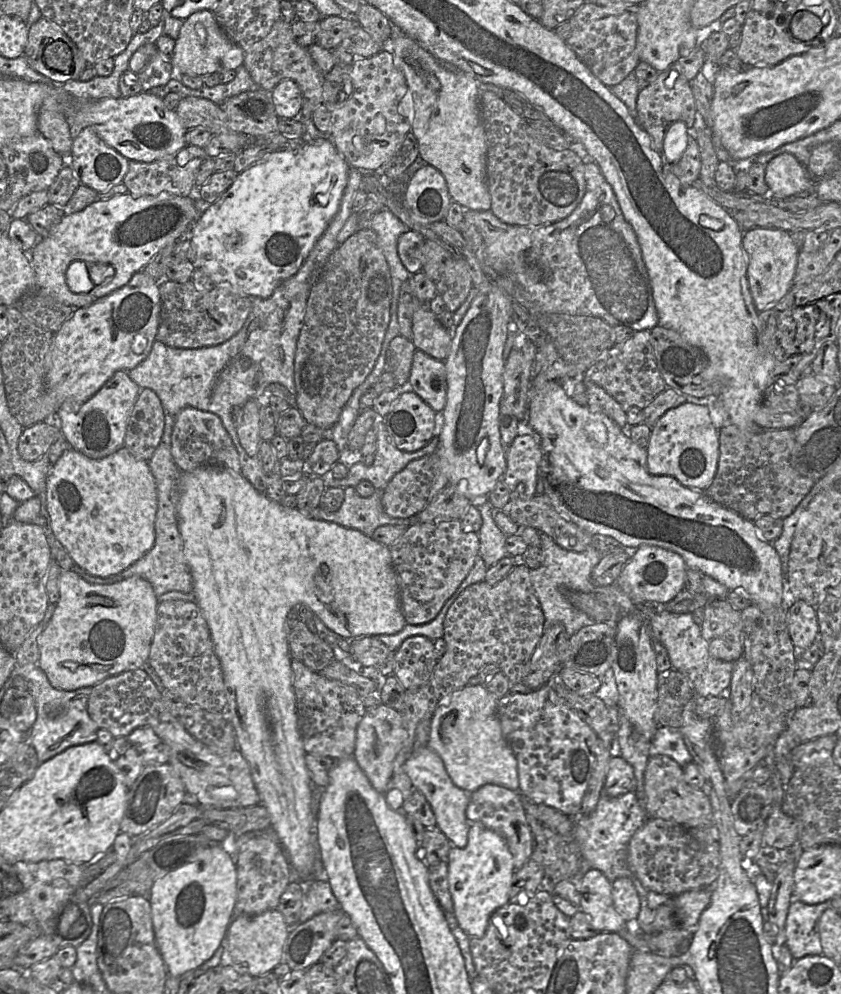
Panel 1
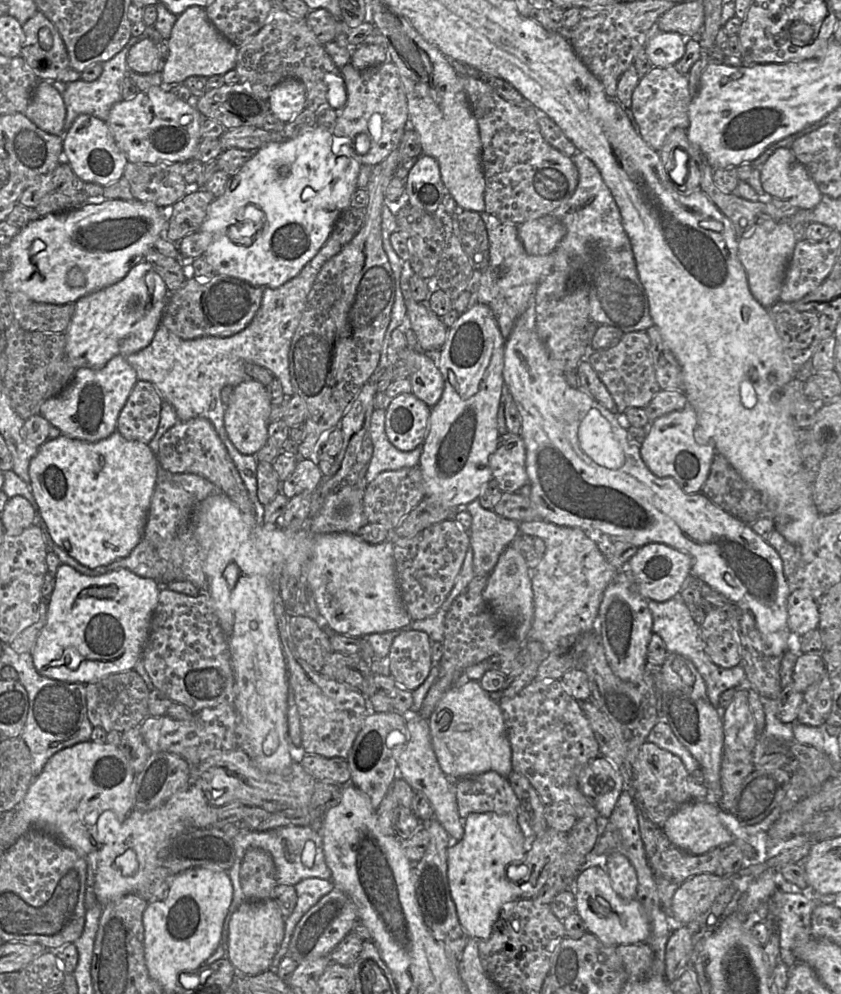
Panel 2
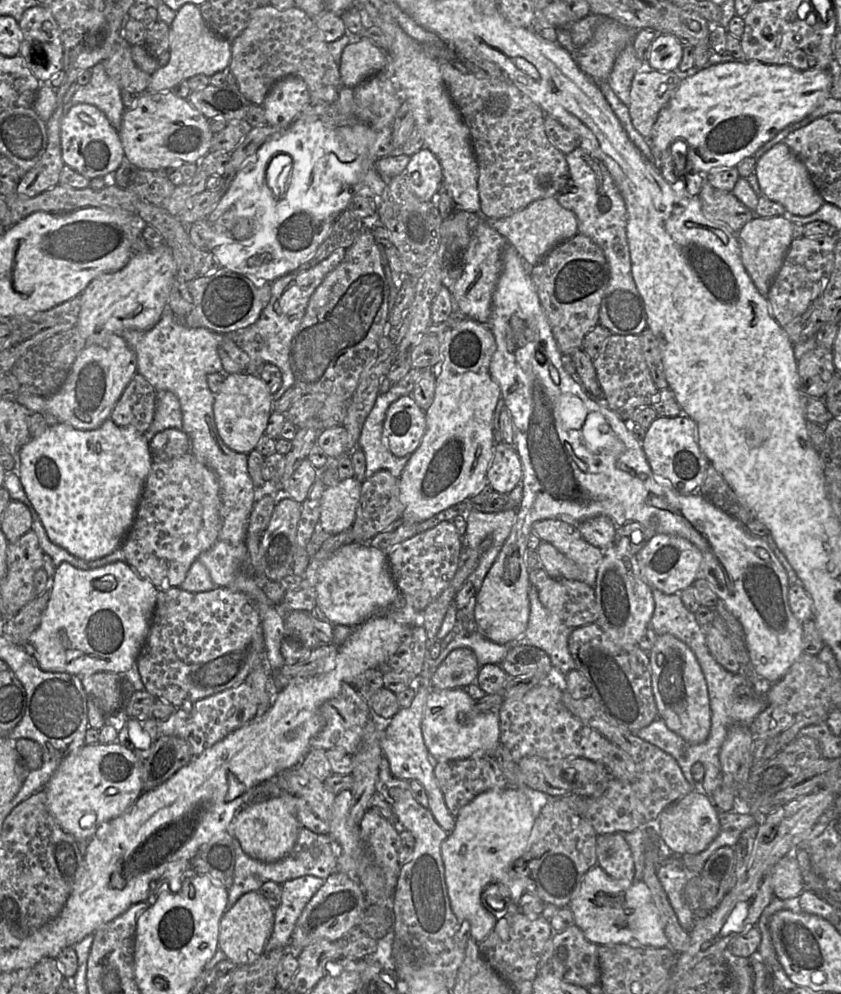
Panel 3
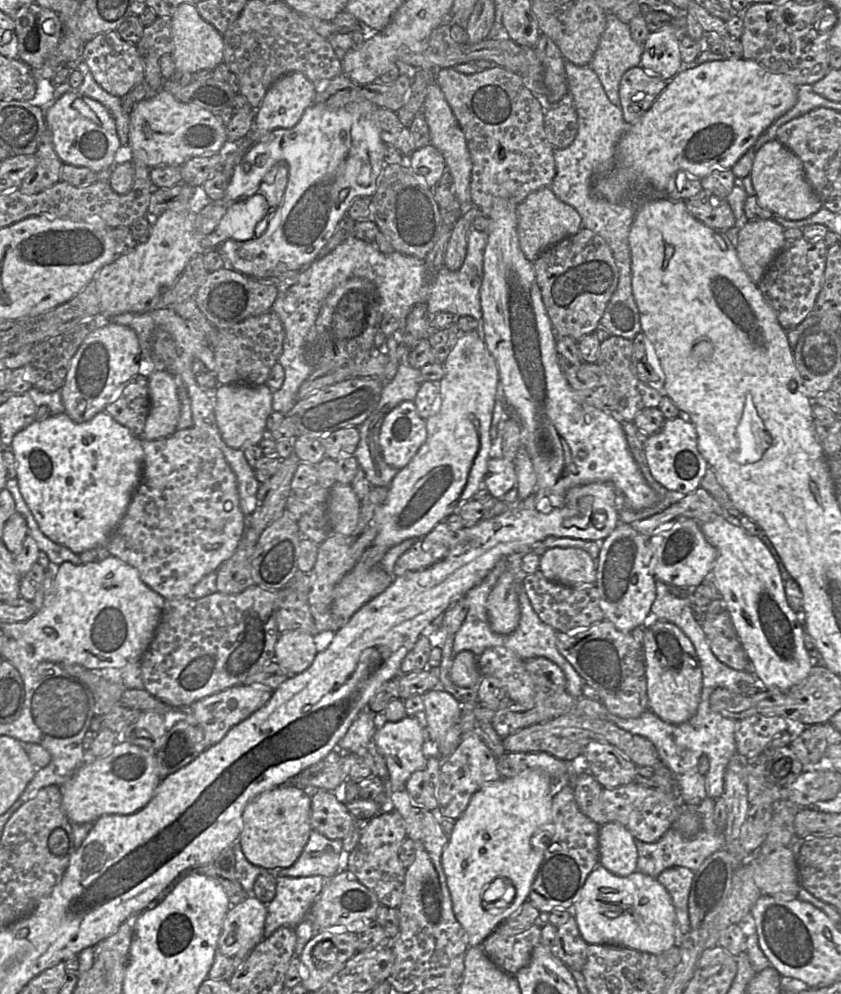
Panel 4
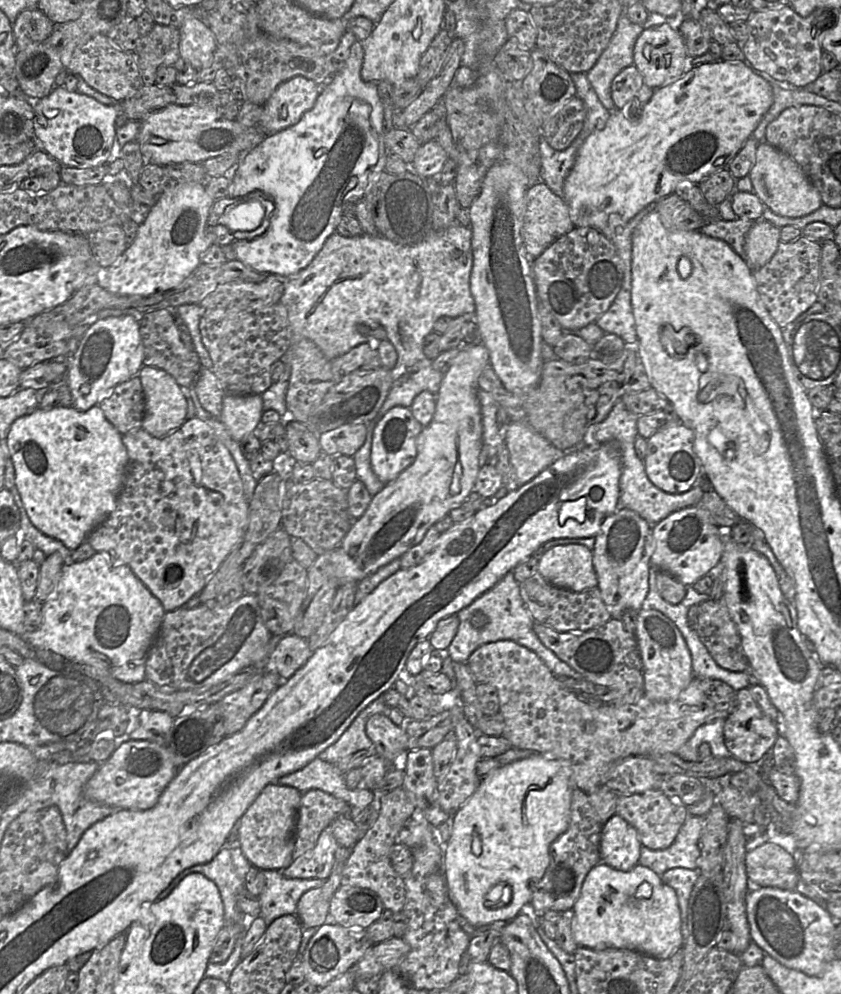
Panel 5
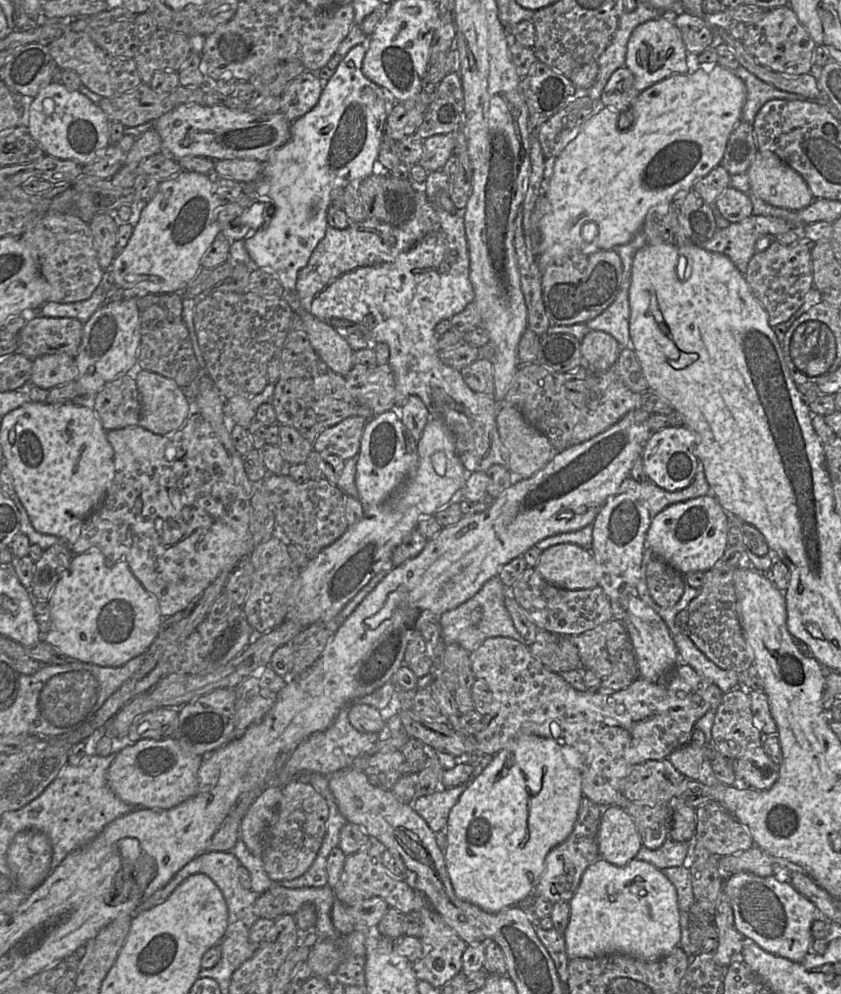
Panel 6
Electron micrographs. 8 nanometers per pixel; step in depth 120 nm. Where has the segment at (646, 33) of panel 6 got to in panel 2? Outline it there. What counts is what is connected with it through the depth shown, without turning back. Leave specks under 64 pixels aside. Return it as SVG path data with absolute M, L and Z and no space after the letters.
M654 30L646 46L646 54L654 67L675 65L685 54L686 38L677 32Z

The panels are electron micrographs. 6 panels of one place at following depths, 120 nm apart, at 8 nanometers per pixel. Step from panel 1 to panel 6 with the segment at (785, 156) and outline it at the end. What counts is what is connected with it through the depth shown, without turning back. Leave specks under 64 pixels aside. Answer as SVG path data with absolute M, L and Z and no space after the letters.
M757 151L747 175L750 190L773 206L801 210L815 199L803 177L770 151Z

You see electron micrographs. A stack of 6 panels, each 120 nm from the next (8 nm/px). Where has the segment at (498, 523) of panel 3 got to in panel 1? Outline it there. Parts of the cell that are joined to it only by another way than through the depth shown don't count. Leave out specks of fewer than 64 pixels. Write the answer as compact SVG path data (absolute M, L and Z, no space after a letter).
M486 502L476 507L481 514L482 525L477 532L479 537L479 555L487 568L507 556L505 549L506 535L493 519L493 508Z

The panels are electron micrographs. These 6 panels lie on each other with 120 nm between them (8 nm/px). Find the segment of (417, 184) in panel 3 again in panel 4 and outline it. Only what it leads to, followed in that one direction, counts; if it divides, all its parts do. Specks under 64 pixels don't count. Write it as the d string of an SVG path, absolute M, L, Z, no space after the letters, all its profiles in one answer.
M428 144L410 154L410 167L433 189L439 184L446 170L446 163L441 152L432 144Z

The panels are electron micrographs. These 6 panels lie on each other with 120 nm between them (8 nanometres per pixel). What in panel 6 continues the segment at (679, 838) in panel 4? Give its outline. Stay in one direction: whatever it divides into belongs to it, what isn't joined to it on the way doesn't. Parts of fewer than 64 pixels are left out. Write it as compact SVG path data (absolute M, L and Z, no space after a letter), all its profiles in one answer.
M695 835L687 842L675 841L668 837L664 844L656 850L642 845L635 859L646 861L660 870L676 866L690 868L693 844L695 844Z

